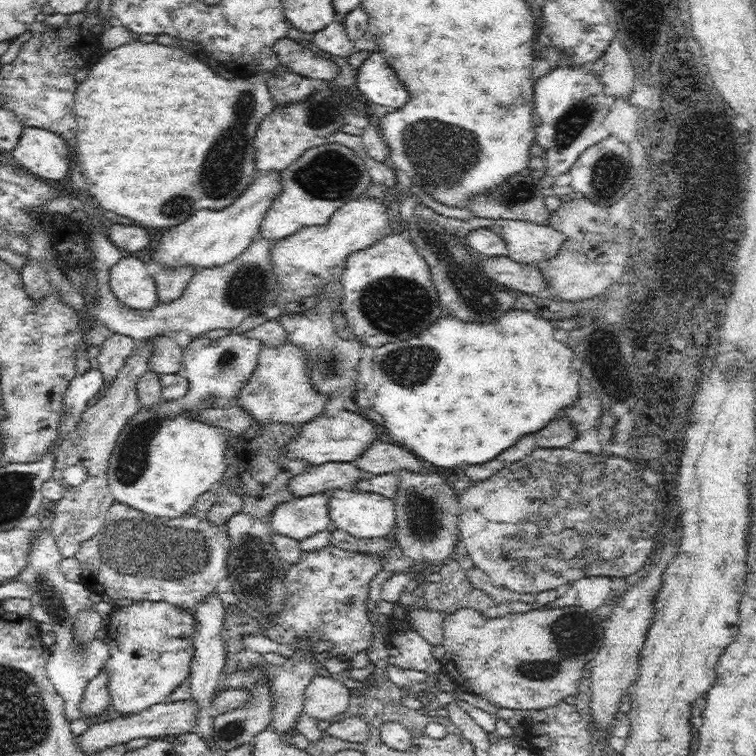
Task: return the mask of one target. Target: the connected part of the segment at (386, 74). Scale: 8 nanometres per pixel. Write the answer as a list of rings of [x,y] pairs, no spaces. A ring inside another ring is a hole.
[[[372,52],[357,72],[357,92],[380,106],[399,109],[406,104],[409,94],[399,81],[395,70],[379,52]]]

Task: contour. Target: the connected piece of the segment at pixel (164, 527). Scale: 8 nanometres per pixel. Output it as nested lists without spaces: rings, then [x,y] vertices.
[[[116,501],[105,515],[102,530],[83,543],[73,557],[79,560],[81,566],[81,583],[88,587],[92,594],[107,594],[112,601],[119,603],[163,601],[189,611],[198,606],[204,598],[208,598],[208,594],[215,592],[218,583],[226,578],[226,557],[229,550],[228,532],[210,523],[205,516],[185,513],[172,519],[154,517]]]

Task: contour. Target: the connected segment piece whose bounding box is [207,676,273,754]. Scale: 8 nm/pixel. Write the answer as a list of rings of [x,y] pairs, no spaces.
[[[263,678],[258,680],[252,688],[250,688],[250,698],[244,706],[236,708],[230,712],[224,712],[213,718],[213,742],[207,742],[208,747],[212,750],[220,749],[222,754],[230,750],[239,748],[247,743],[252,743],[253,737],[266,728],[270,728],[271,724],[271,708],[273,700],[269,689],[270,679]]]

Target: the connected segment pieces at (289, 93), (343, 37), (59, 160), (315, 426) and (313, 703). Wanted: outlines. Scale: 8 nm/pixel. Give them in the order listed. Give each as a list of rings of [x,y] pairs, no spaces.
[[[279,67],[267,78],[266,84],[275,104],[287,105],[303,101],[316,90],[310,79],[311,77]]]
[[[340,20],[330,23],[322,30],[317,30],[309,37],[320,50],[334,56],[348,57],[355,52],[354,41],[350,41],[345,26]]]
[[[23,127],[11,154],[17,164],[40,179],[48,180],[66,178],[72,160],[59,134],[36,127]]]
[[[342,409],[332,416],[326,414],[312,418],[310,422],[302,424],[300,432],[286,444],[286,455],[289,458],[302,458],[310,466],[320,466],[328,462],[357,462],[362,452],[376,439],[375,423],[357,410]]]
[[[321,672],[306,687],[303,712],[318,720],[342,714],[350,704],[350,685]]]

